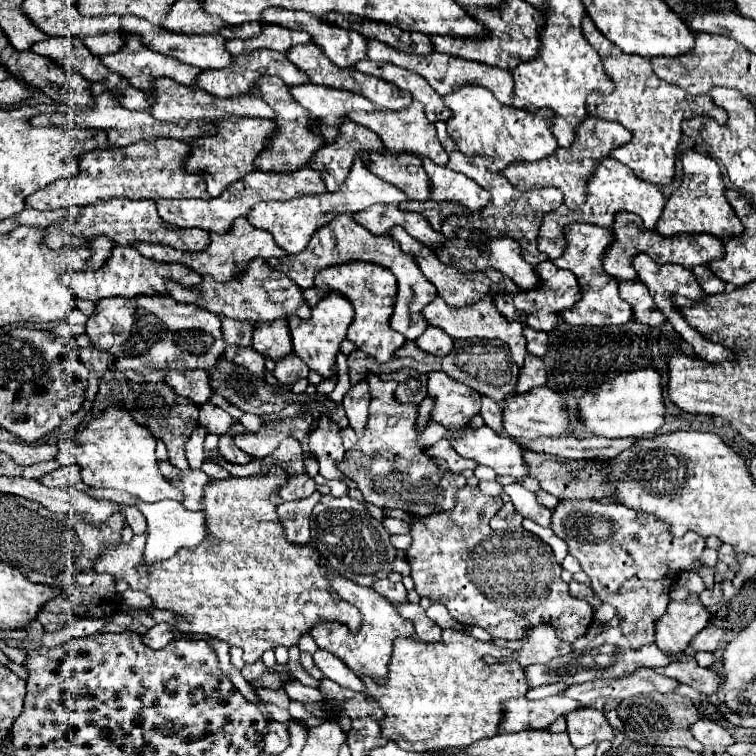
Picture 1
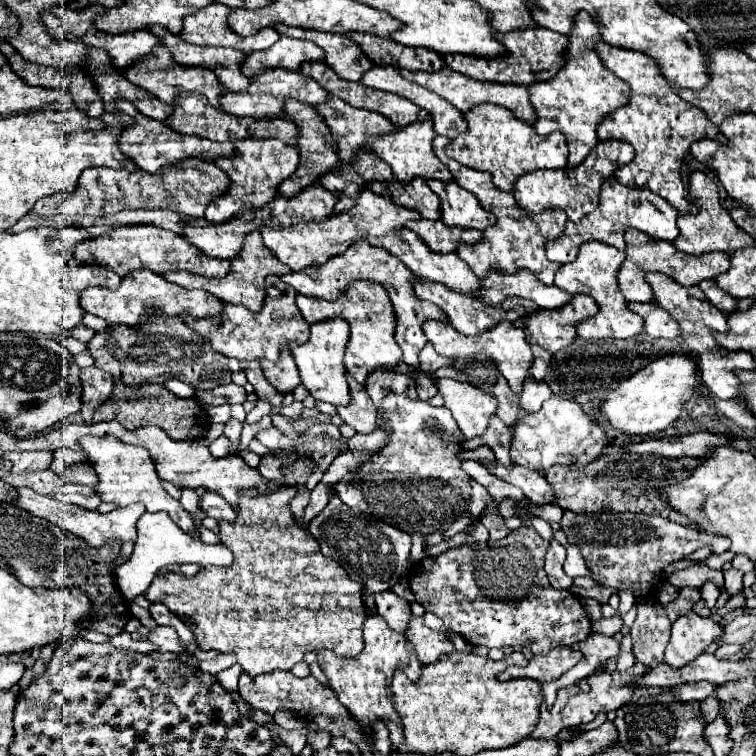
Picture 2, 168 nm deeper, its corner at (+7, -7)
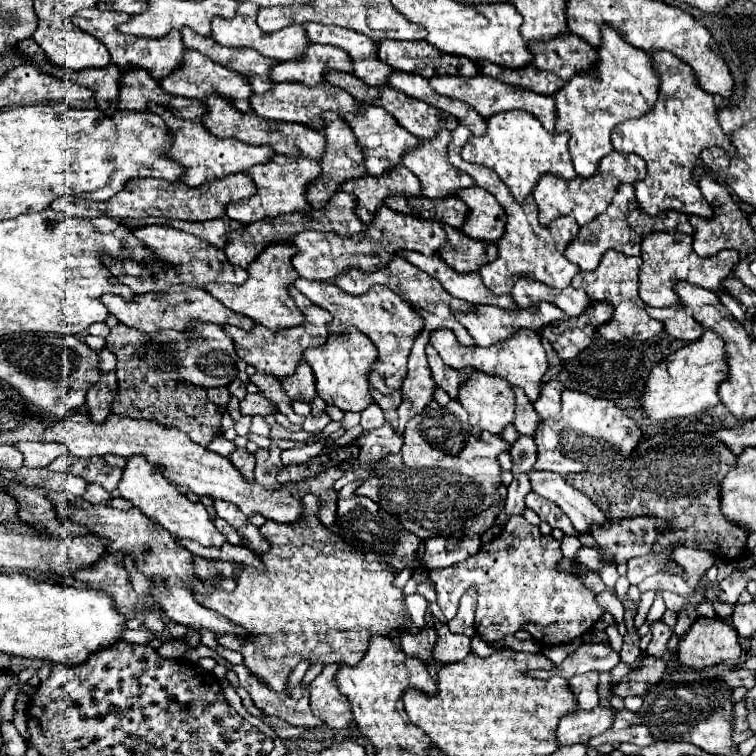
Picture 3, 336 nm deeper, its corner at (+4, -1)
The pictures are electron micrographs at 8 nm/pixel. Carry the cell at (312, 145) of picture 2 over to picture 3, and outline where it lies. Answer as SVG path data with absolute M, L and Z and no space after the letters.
M325 112L325 138L327 138L327 148L325 154L321 158L321 176L309 184L307 188L307 200L313 208L321 208L329 202L329 198L341 190L343 180L351 180L351 178L359 178L359 176L367 176L367 170L363 168L363 150L357 144L357 138L353 134L353 130L347 126L347 122L343 118L339 118L339 114L335 112Z

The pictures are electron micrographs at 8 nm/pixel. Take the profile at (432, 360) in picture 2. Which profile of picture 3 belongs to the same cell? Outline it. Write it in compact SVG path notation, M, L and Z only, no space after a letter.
M427 344L427 362L429 362L429 370L433 374L433 380L439 388L443 388L451 398L457 400L459 394L459 386L463 384L463 380L467 380L467 370L459 372L453 368L447 368L447 364L443 364L441 356L435 352L435 348L431 344Z

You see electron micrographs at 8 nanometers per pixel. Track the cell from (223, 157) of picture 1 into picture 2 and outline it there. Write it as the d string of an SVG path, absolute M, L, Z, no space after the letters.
M248 138L234 142L234 146L236 146L236 154L232 154L232 158L220 158L220 162L216 162L216 166L228 174L232 186L228 188L228 194L224 194L224 198L214 198L208 204L206 210L208 222L228 220L236 212L248 206L264 206L278 194L278 184L284 178L288 178L298 166L298 150L274 138L262 138L262 140Z

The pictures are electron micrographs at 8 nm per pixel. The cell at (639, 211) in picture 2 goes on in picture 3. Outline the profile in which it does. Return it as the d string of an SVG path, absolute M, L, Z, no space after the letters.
M621 186L613 198L613 202L607 206L607 210L603 214L599 214L593 222L585 224L579 230L579 236L573 244L567 246L565 250L565 258L569 258L571 262L575 262L581 270L595 270L601 256L607 250L617 250L625 256L639 256L641 248L639 244L643 242L643 236L647 232L685 232L685 234L693 234L693 228L689 224L689 216L683 216L681 212L663 212L657 218L647 216L645 212L641 212L637 208L637 200L635 200L635 192L633 186Z

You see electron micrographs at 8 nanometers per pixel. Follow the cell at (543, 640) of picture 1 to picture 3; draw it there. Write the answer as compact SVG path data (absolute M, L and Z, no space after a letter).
M605 642L605 644L581 644L573 654L569 654L563 660L563 664L559 664L555 668L555 674L571 680L575 674L583 674L583 672L591 672L591 670L609 672L619 662L621 662L621 658L609 646L609 642Z

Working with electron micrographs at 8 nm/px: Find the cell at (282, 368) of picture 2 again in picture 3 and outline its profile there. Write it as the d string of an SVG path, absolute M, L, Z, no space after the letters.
M303 360L297 366L297 372L293 376L281 378L281 386L285 390L285 394L291 400L301 400L301 402L313 402L315 398L315 376L311 372L311 366Z

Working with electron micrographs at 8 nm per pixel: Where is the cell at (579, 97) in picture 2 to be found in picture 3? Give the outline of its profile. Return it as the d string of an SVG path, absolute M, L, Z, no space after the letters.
M603 26L603 44L599 46L599 62L589 74L577 74L561 90L553 94L557 104L555 132L569 132L569 152L581 178L591 178L603 156L613 152L611 132L625 120L645 116L655 106L659 92L659 74L647 52L627 44L613 28Z

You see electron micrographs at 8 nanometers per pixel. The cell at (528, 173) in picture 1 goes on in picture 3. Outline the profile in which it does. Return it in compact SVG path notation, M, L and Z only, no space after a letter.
M615 150L601 160L599 170L593 178L561 180L561 178L555 178L553 174L547 174L539 180L539 184L533 190L533 198L539 206L539 222L543 226L549 226L559 216L573 216L579 226L585 226L609 206L619 184L635 184L645 176L647 176L645 162L637 154L619 154Z

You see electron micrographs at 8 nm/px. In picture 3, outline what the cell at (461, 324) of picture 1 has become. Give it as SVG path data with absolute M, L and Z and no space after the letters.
M441 328L439 332L431 334L431 344L449 368L455 368L455 370L473 368L473 370L479 370L479 372L485 372L485 374L493 374L493 376L505 378L513 386L523 388L531 402L535 398L539 398L539 388L543 384L543 376L545 376L549 364L547 364L545 350L541 346L541 338L535 332L519 330L519 332L515 332L515 336L511 336L511 340L503 340L499 344L493 344L491 348L481 348L481 346L465 348L457 342L457 338L451 330Z

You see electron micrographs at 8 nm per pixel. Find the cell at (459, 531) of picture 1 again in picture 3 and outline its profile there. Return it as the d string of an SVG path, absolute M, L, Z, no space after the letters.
M511 516L499 534L499 558L490 550L489 545L482 544L479 552L471 558L463 560L449 568L441 570L431 570L429 578L435 584L437 590L437 604L441 606L443 614L447 620L451 620L457 614L459 608L459 598L463 592L471 586L477 584L479 590L479 602L477 602L477 614L475 614L475 626L483 634L487 642L495 642L507 634L515 634L519 630L529 632L541 646L553 646L553 644L567 644L573 642L575 638L581 638L585 632L589 632L603 610L595 602L595 594L583 584L583 578L571 572L561 572L557 564L561 562L563 554L559 548L559 542L549 534L543 536L539 532L539 526L527 524L523 516Z

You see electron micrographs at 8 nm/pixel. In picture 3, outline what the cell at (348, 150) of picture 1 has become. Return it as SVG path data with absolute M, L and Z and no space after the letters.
M391 168L385 176L365 176L357 180L349 180L343 186L343 192L349 192L357 198L361 206L365 206L371 214L379 210L379 204L385 204L383 200L387 196L405 194L405 196L421 196L421 184L419 180L405 168Z

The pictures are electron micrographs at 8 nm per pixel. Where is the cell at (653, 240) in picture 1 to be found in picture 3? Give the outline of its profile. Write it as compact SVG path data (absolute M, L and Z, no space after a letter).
M653 232L643 238L641 244L641 286L639 286L639 296L647 306L657 306L657 308L673 308L681 306L679 296L675 294L675 284L677 282L689 282L707 290L721 290L723 282L731 276L735 264L739 262L739 254L735 250L723 250L715 256L709 258L699 258L695 256L693 250L693 238L689 234L679 234L679 232Z

